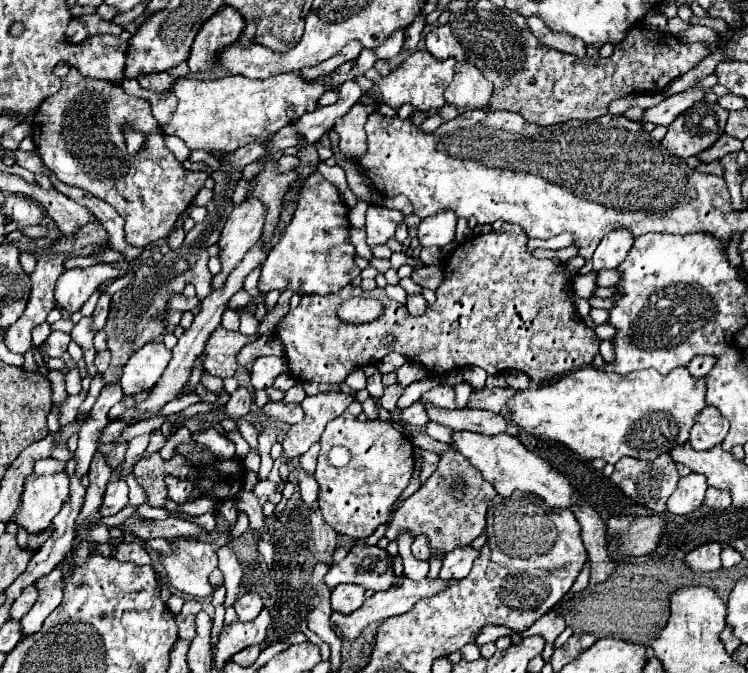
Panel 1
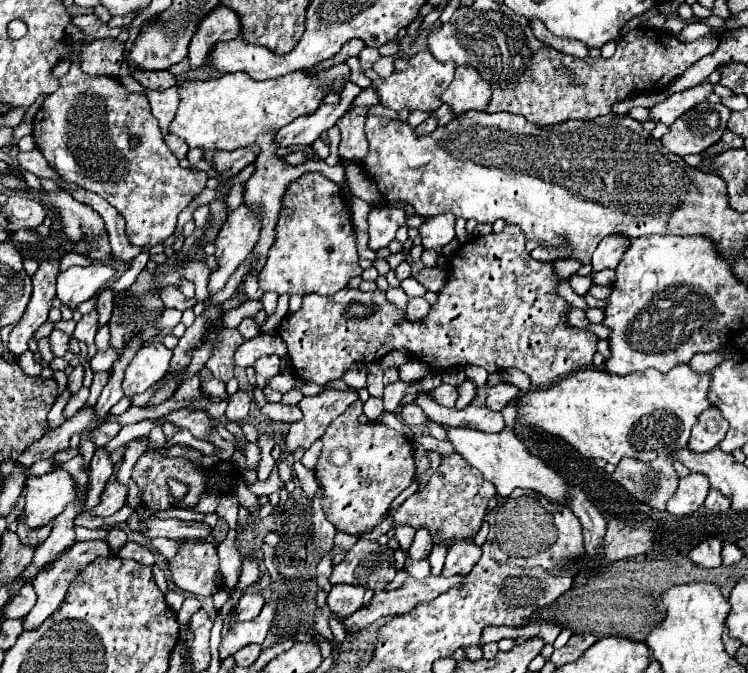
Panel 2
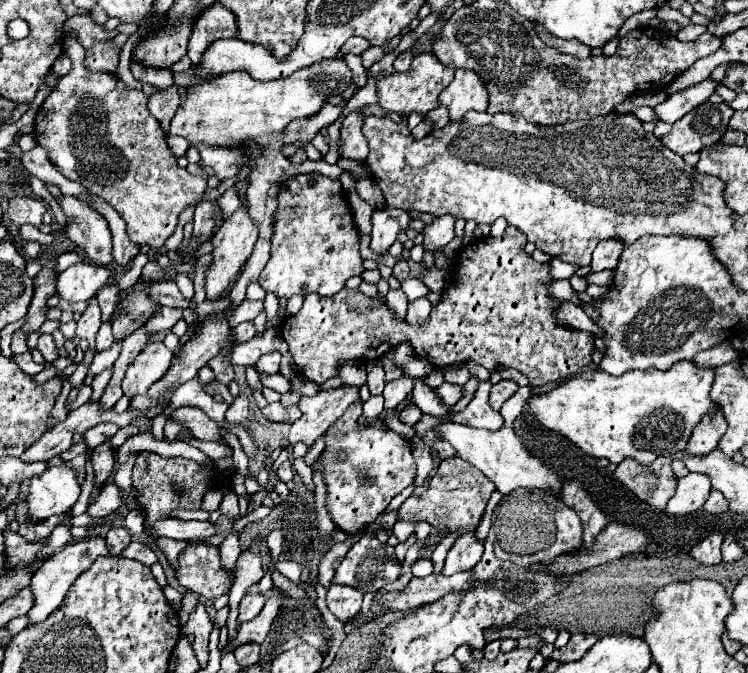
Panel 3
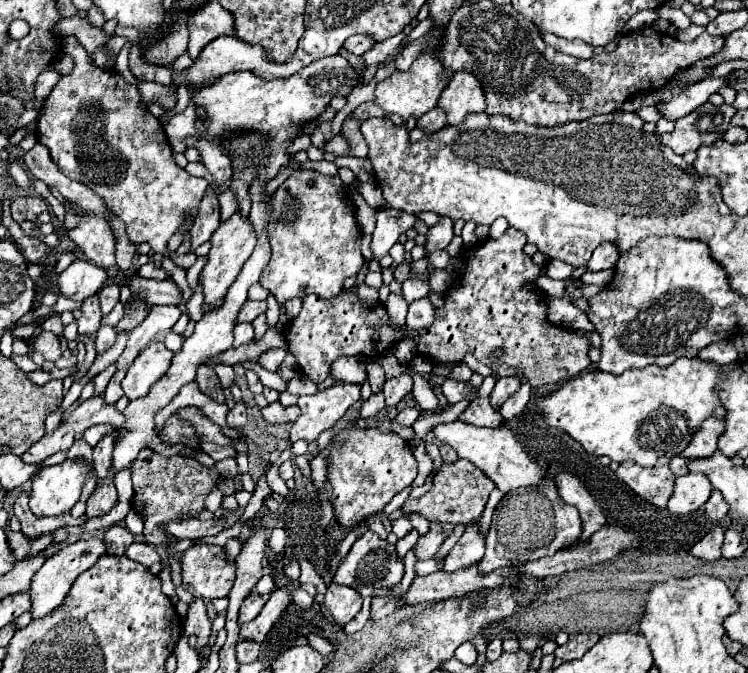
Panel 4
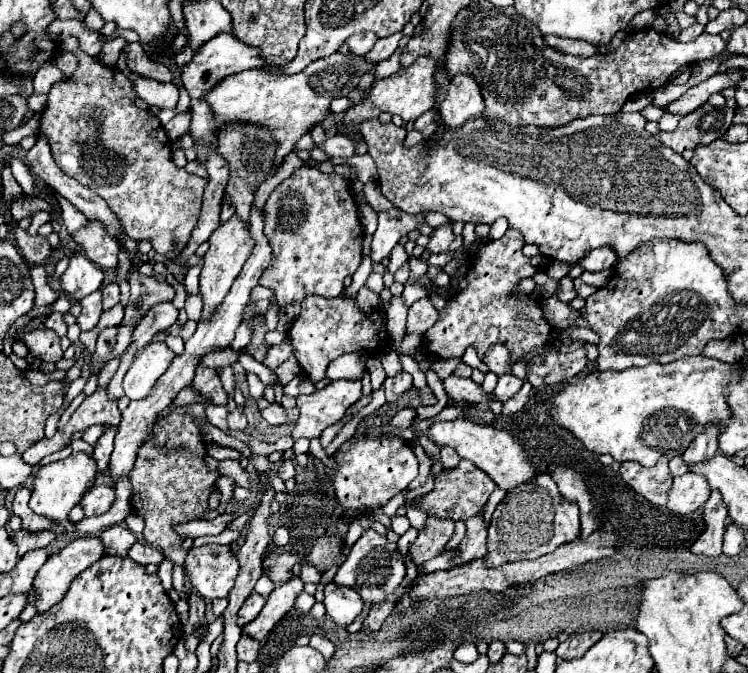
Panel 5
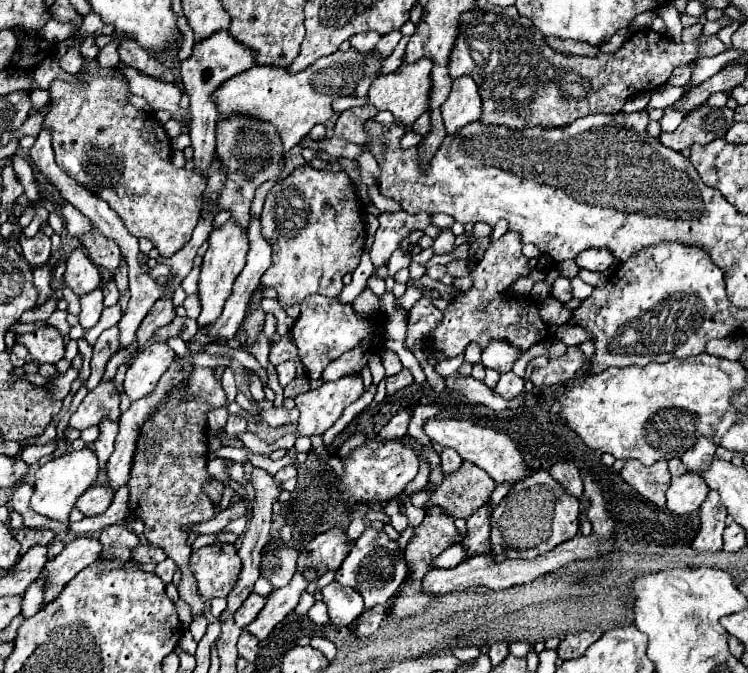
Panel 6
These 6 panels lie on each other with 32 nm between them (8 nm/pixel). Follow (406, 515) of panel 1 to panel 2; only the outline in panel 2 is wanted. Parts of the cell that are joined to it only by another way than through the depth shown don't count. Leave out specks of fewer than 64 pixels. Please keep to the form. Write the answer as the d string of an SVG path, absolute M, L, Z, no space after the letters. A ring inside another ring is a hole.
M450 454L444 456L438 470L432 474L432 478L426 482L422 490L412 494L396 512L394 512L394 524L388 532L388 538L394 538L394 528L396 526L412 526L414 530L418 528L428 528L432 536L432 544L446 544L452 548L460 540L470 540L478 534L482 528L484 516L488 502L496 496L494 484L486 482L482 478L482 472L472 468L460 454Z

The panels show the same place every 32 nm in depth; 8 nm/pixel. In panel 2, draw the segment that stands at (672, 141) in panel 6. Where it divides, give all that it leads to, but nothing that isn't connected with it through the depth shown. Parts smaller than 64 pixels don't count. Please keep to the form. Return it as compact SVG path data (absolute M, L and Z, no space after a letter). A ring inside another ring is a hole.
M702 102L684 112L664 134L662 144L678 156L700 154L720 140L726 132L730 110L722 104Z

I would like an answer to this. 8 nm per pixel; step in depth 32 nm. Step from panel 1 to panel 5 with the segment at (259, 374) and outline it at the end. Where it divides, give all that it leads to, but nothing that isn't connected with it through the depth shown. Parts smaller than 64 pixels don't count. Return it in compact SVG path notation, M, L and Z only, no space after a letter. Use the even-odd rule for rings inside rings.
M286 338L280 346L272 346L268 350L268 354L264 356L264 366L268 366L270 370L276 370L290 354L292 354L292 348L288 346L288 338Z

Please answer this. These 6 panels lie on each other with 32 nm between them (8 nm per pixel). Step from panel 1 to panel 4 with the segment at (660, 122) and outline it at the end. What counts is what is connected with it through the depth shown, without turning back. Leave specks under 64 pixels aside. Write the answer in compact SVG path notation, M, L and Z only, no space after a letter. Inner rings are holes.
M708 76L704 78L700 84L692 84L688 88L684 88L678 96L674 96L672 100L668 102L662 102L658 104L658 112L662 114L662 118L666 120L678 120L686 114L690 114L694 108L698 108L700 104L704 104L708 100L710 94L718 92L718 88L726 86L726 78L714 78L714 76Z

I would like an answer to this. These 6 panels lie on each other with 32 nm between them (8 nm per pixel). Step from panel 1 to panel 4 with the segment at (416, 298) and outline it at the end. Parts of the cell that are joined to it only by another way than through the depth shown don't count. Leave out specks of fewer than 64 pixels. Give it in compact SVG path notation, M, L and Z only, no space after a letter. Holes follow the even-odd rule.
M420 298L408 306L406 324L408 324L408 328L416 328L416 330L428 328L432 324L432 316L434 316L432 302L428 298Z

